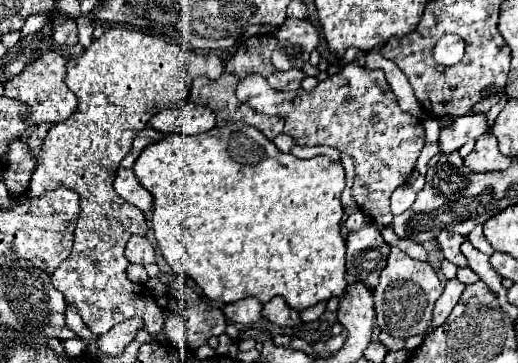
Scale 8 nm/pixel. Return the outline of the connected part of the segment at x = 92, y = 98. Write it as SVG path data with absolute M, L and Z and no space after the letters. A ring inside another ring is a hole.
M110 28L106 30L98 40L92 42L90 48L84 50L82 56L68 60L66 64L68 76L66 84L76 94L78 106L74 114L64 120L64 124L54 124L48 130L48 136L44 138L40 156L38 156L38 168L30 182L30 196L40 198L48 194L48 190L54 190L56 186L66 186L70 190L76 190L80 196L80 218L76 228L76 240L70 256L60 264L60 268L50 276L52 284L64 294L66 302L74 304L82 316L82 320L88 324L88 328L94 334L104 334L116 324L140 316L144 320L144 330L150 334L156 334L162 330L162 310L158 308L154 296L150 290L142 290L140 284L134 284L128 274L128 260L124 256L124 248L128 242L128 236L146 236L146 218L144 214L122 200L112 182L116 178L116 170L120 168L120 160L130 152L134 136L146 128L154 112L166 110L166 108L178 108L188 100L192 80L198 76L206 76L210 80L216 80L224 72L224 62L216 54L196 54L186 52L178 48L178 44L168 44L162 38L142 34L138 30L126 30L126 28Z

